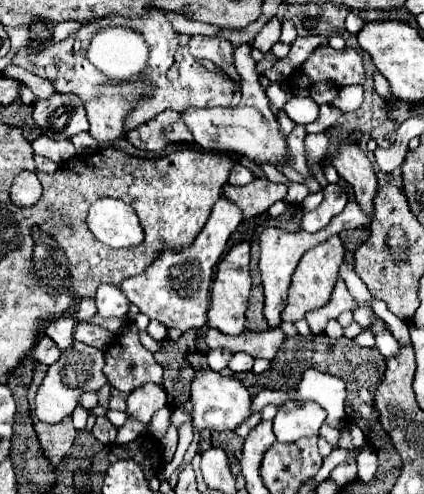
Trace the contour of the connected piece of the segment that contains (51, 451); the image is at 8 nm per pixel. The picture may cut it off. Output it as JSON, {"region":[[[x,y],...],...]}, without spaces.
{"region":[[[31,413],[31,417],[33,417],[33,427],[39,433],[39,443],[45,451],[45,455],[49,457],[49,461],[53,465],[57,465],[65,457],[65,453],[71,449],[75,440],[75,427],[71,416],[54,425],[45,425],[33,413]]]}

